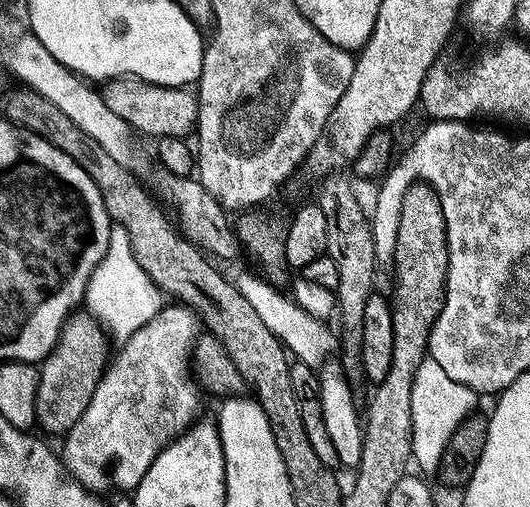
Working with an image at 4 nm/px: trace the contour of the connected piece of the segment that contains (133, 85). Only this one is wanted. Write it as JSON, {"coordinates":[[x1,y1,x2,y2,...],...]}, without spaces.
{"coordinates":[[127,77,109,78,103,83,102,93,106,108,110,108,114,116,122,116,122,120,126,120,126,124,132,127,137,135,149,134,149,139,152,140,166,136,187,139,196,129,200,104,197,95,191,89,154,88,151,82]]}

